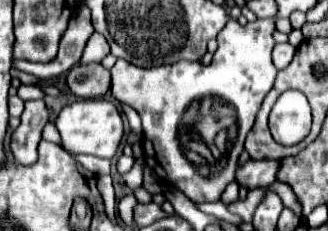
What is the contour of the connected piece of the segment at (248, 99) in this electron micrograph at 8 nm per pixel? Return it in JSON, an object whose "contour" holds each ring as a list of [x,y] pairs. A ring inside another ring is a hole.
{"contour":[[[231,19],[223,27],[223,31],[217,35],[217,37],[225,37],[225,43],[219,41],[219,47],[213,55],[211,65],[203,65],[203,63],[197,63],[197,61],[177,61],[173,65],[143,69],[143,67],[131,65],[125,59],[117,59],[115,67],[111,69],[111,79],[113,79],[111,91],[113,91],[115,99],[133,107],[141,117],[143,147],[151,151],[151,155],[149,155],[151,165],[149,167],[157,173],[157,177],[161,177],[165,181],[171,181],[179,191],[183,191],[195,203],[199,203],[199,201],[219,201],[225,187],[235,179],[237,161],[239,161],[239,155],[243,151],[245,137],[253,127],[253,121],[255,121],[255,115],[257,115],[257,111],[263,103],[263,97],[269,93],[269,89],[275,81],[277,69],[271,61],[271,51],[273,51],[273,45],[275,45],[273,31],[275,31],[275,19],[257,19],[255,23],[247,23],[247,25],[241,25],[235,19]],[[219,97],[223,101],[223,107],[229,109],[229,115],[225,115],[225,117],[231,117],[231,127],[225,127],[225,141],[219,145],[219,151],[211,151],[209,159],[207,157],[193,159],[193,155],[189,153],[189,147],[187,147],[187,153],[185,153],[183,143],[179,139],[179,133],[183,129],[185,113],[195,103],[197,103],[197,109],[199,109],[199,103],[203,99],[219,99]]]}

